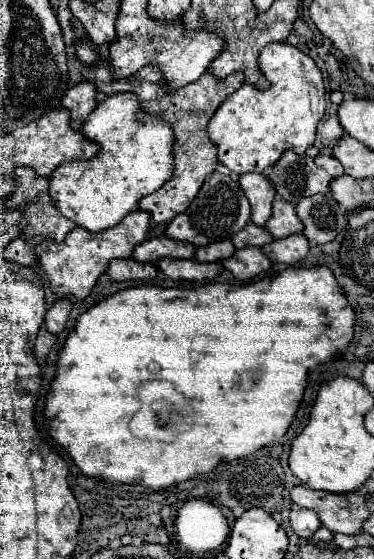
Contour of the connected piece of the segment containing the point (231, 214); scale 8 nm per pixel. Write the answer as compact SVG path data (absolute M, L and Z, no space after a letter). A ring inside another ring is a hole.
M215 170L205 178L195 200L189 204L189 210L175 216L169 222L167 236L175 240L191 242L193 246L207 246L211 242L233 238L239 230L243 230L243 226L249 220L251 220L251 206L239 186L239 180L231 174L223 174Z

